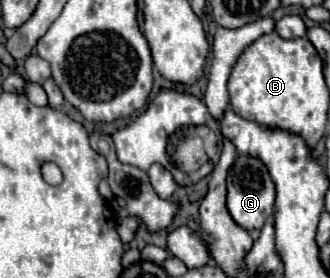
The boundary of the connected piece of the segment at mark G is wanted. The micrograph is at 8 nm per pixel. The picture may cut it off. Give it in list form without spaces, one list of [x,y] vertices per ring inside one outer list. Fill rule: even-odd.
[[[237,155],[235,163],[227,173],[227,209],[233,221],[247,231],[261,229],[267,217],[273,215],[273,205],[275,205],[275,183],[269,175],[269,169],[253,155]]]

